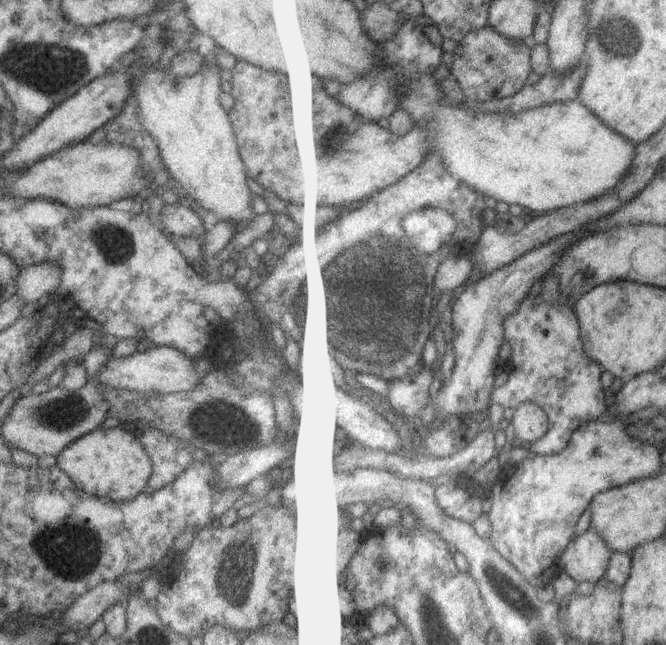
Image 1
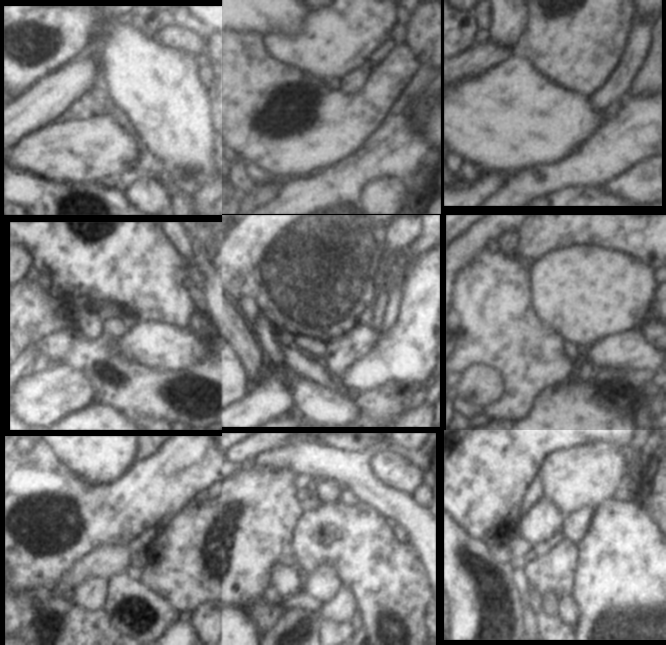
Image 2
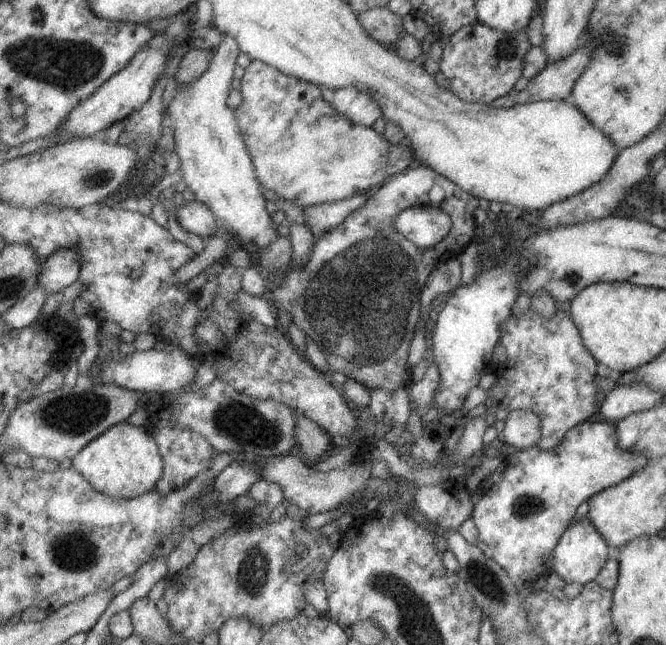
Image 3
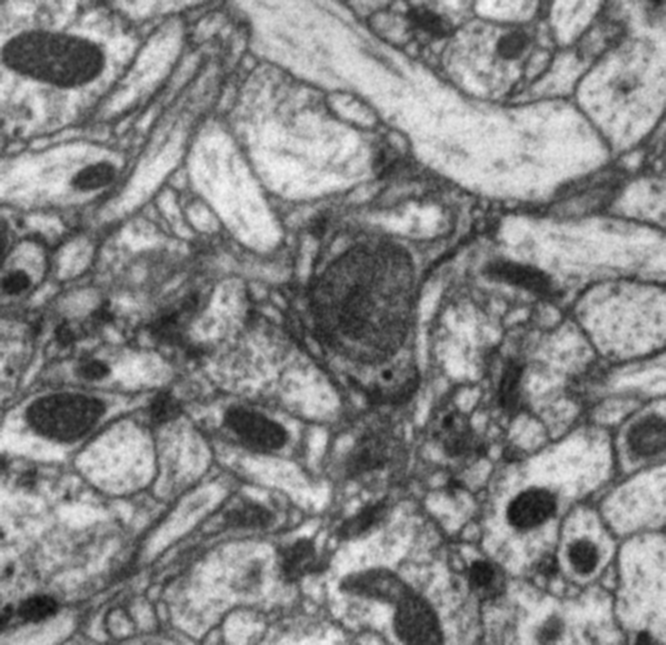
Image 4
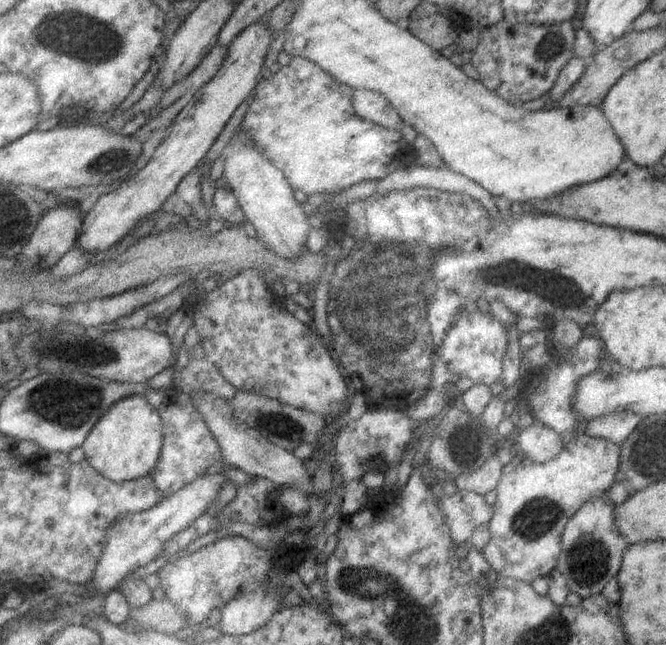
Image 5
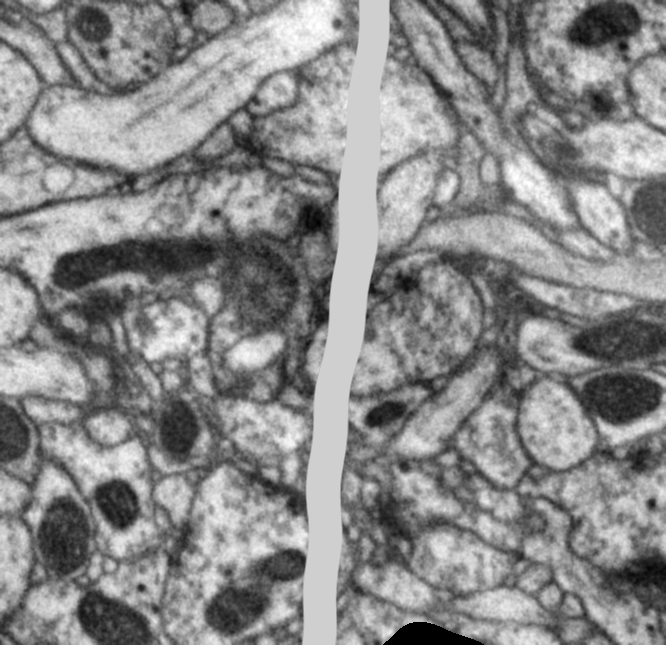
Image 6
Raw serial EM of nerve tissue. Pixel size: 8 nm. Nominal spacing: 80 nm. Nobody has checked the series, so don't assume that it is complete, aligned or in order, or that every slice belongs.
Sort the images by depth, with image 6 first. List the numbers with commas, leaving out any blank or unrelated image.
6, 5, 4, 3, 1, 2

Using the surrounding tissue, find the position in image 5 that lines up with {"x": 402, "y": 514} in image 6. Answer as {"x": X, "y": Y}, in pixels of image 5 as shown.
{"x": 266, "y": 527}

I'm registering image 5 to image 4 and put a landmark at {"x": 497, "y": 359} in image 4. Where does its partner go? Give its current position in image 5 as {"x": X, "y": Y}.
{"x": 510, "y": 364}

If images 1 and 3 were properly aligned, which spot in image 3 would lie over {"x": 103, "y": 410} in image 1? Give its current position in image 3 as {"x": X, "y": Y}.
{"x": 122, "y": 408}

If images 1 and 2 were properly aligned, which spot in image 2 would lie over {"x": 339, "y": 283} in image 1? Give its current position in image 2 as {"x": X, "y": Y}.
{"x": 293, "y": 247}

